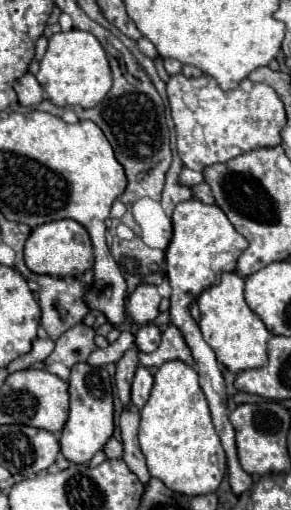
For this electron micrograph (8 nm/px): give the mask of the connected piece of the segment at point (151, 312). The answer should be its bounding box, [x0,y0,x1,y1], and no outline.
[129,283,161,325]

